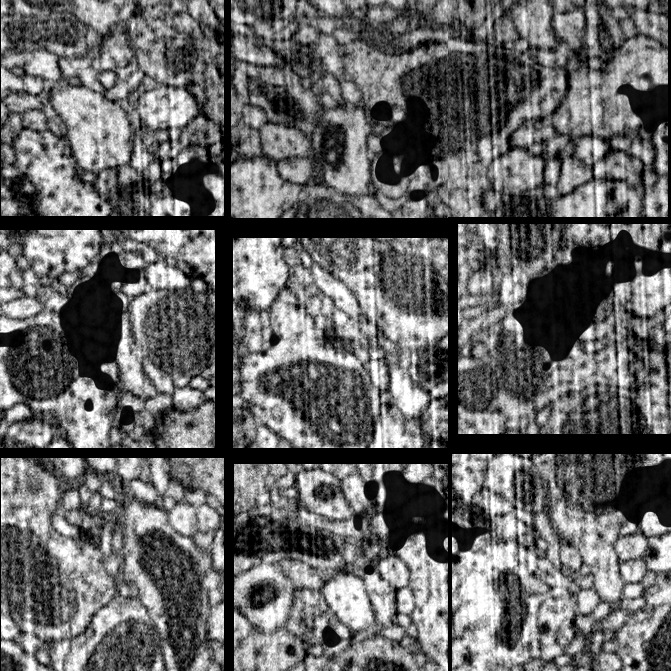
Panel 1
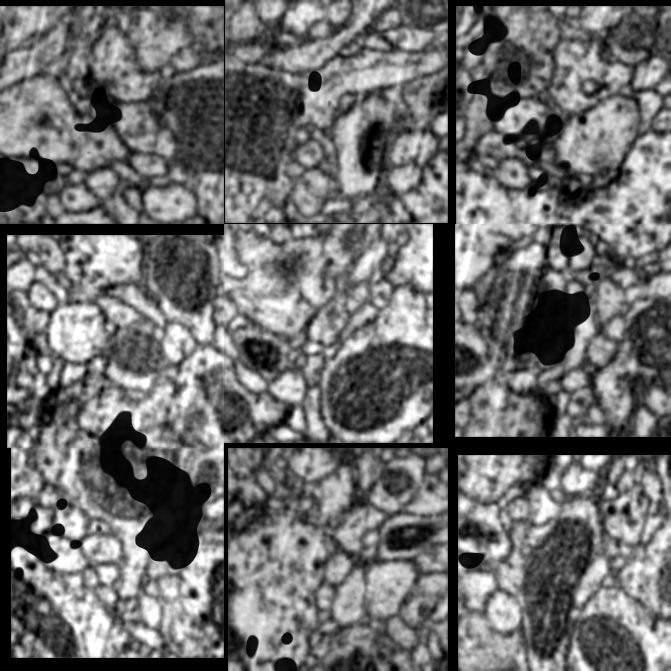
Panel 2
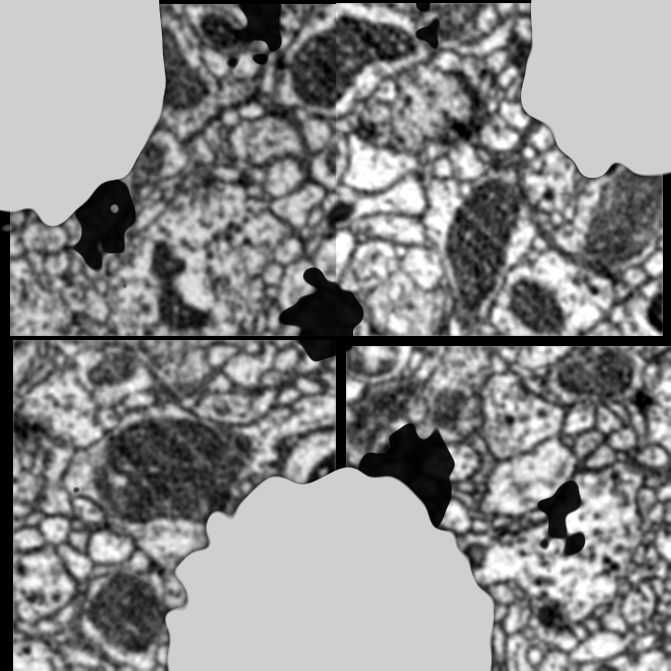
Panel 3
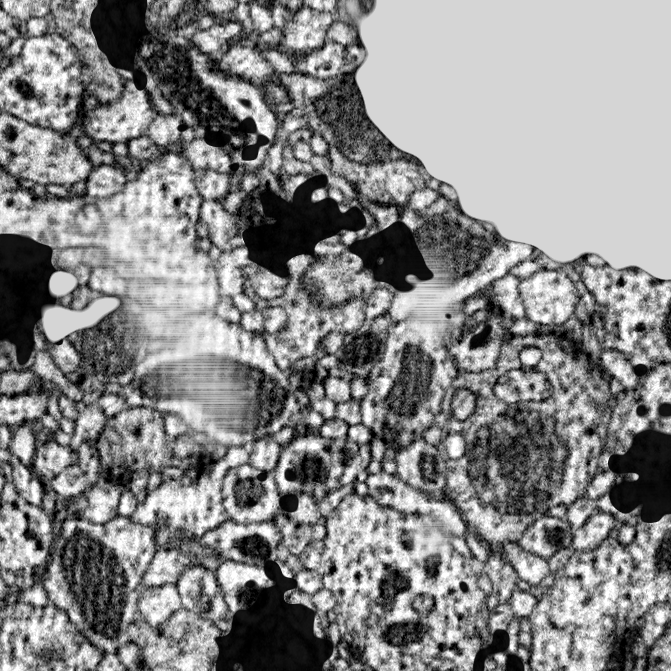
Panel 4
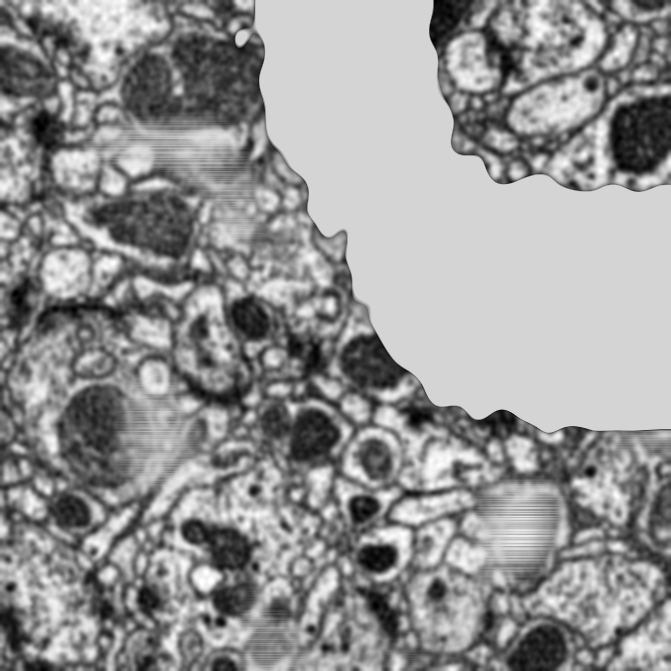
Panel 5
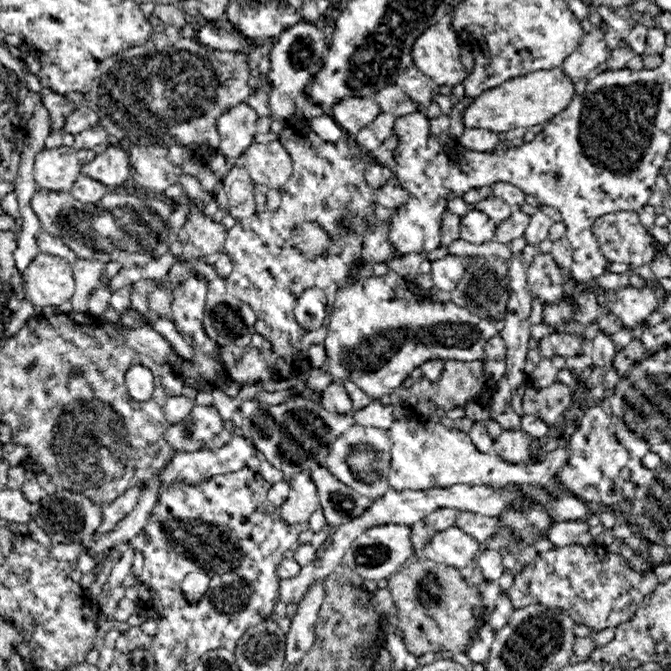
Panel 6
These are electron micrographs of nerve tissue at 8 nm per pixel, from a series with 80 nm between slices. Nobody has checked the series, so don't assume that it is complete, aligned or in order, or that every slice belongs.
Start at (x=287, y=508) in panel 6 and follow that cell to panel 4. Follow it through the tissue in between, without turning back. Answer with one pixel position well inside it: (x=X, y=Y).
(x=303, y=509)

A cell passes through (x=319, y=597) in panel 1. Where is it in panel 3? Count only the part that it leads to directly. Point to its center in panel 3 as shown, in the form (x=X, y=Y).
(x=374, y=261)

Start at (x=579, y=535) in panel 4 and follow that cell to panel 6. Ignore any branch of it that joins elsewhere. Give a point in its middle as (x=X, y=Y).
(x=11, y=504)

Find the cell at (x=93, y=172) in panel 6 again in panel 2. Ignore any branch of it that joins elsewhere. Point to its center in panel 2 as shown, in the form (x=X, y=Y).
(x=164, y=204)

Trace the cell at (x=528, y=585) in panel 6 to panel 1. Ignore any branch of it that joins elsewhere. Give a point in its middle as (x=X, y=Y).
(x=113, y=666)

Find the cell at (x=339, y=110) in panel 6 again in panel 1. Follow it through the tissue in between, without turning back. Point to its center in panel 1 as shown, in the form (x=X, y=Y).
(x=278, y=142)

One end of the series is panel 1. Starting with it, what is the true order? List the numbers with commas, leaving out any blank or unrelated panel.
1, 2, 3, 4, 5, 6

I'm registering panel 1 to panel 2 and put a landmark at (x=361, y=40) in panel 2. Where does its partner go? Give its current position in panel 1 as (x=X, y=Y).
(x=333, y=27)

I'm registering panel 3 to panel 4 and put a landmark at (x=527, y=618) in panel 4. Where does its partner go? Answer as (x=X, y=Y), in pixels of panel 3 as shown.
(x=71, y=312)

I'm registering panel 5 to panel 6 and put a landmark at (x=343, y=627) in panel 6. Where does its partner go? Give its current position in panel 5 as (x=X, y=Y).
(x=350, y=627)

